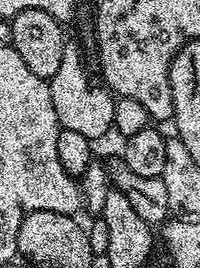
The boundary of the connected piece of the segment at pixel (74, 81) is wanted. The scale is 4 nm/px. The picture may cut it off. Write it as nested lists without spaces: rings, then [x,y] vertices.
[[[75,38],[68,39],[61,57],[61,67],[57,69],[57,74],[53,74],[49,83],[53,94],[53,110],[57,110],[59,126],[64,133],[72,132],[83,140],[99,140],[107,131],[110,133],[114,129],[113,106],[116,97],[102,83],[91,84],[87,77],[83,52]]]

